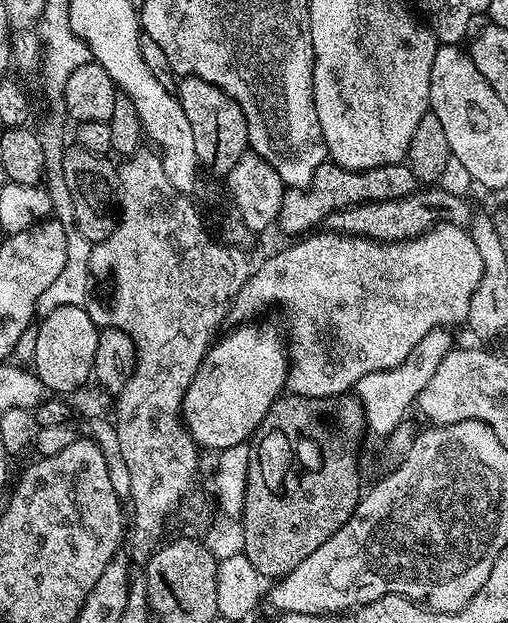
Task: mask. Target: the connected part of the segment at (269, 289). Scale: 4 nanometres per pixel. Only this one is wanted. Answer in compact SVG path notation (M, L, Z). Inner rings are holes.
M436 224L435 227L431 228L427 232L422 232L420 236L415 236L411 240L398 240L397 242L393 242L392 244L385 244L382 240L367 240L363 236L344 236L342 232L332 232L330 230L323 230L320 231L318 234L307 234L304 235L302 238L296 239L294 241L295 244L292 246L292 248L283 248L280 250L279 253L276 254L276 256L271 256L268 258L267 261L264 262L263 265L260 266L259 269L252 271L250 275L247 277L247 281L245 282L245 286L238 292L238 294L235 295L235 302L231 305L229 309L229 316L230 319L235 322L247 322L252 319L251 316L254 314L254 312L259 312L262 310L262 308L271 308L276 304L277 307L280 308L281 311L284 312L285 315L288 316L289 319L291 319L291 340L289 336L289 371L287 373L287 382L286 387L290 389L294 395L302 396L304 398L316 398L315 396L331 396L330 398L339 398L342 397L344 394L350 393L352 389L354 389L355 384L358 380L361 378L365 378L365 374L373 374L374 372L386 372L388 368L396 368L398 364L401 362L405 362L405 358L409 358L409 354L417 345L425 339L425 337L433 331L442 329L444 326L451 326L447 324L455 324L464 319L467 314L467 307L470 304L470 298L472 294L474 294L474 291L478 288L478 283L481 282L482 278L482 260L481 255L479 255L477 246L474 245L474 240L471 237L470 231L466 227L458 226L455 224Z

